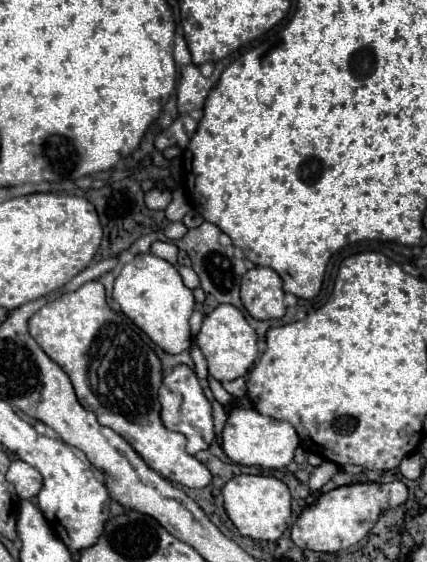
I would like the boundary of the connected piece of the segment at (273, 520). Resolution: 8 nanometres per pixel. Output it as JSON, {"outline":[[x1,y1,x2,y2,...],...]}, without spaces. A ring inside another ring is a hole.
{"outline":[[240,474,228,480,222,488,224,508,230,520,236,524,242,536,250,536,256,540,278,540,288,526,288,518,292,514,290,490,288,486,274,476,250,476]]}

